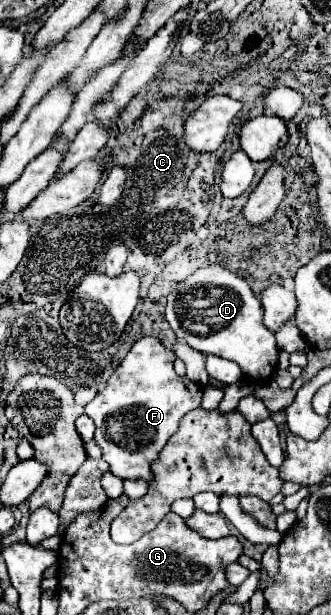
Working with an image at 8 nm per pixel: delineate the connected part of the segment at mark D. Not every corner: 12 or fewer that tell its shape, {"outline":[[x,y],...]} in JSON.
{"outline":[[206,266],[168,296],[166,320],[194,350],[254,384],[278,346],[244,278]]}

